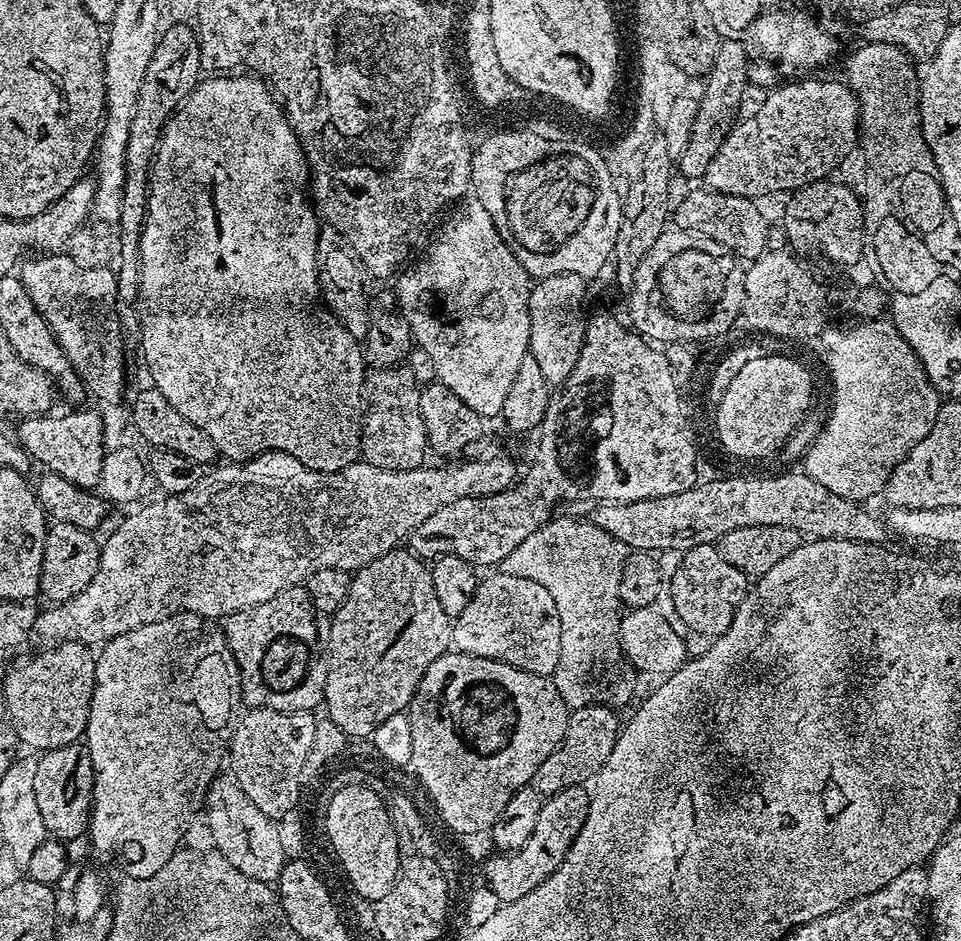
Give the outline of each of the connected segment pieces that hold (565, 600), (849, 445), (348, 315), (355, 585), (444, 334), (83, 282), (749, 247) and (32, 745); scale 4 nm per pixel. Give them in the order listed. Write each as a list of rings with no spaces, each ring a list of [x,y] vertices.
[[[554,516],[541,524],[533,534],[512,550],[500,561],[499,571],[514,574],[516,577],[530,578],[549,590],[558,606],[561,619],[561,655],[555,668],[552,681],[569,709],[581,708],[592,703],[601,703],[610,692],[630,692],[636,686],[637,669],[626,659],[621,646],[620,624],[623,618],[623,581],[625,566],[630,559],[628,544],[603,530],[591,519],[574,516]]]
[[[877,318],[874,320],[860,320],[855,322],[849,328],[832,328],[825,327],[824,331],[818,337],[818,343],[824,347],[824,360],[828,363],[828,368],[832,371],[832,384],[836,387],[836,401],[832,404],[832,413],[828,416],[828,421],[824,424],[824,429],[816,436],[816,441],[808,448],[808,453],[804,456],[803,471],[808,473],[810,478],[814,478],[818,482],[822,482],[822,486],[826,486],[828,490],[834,490],[834,494],[842,494],[842,498],[850,498],[851,500],[859,500],[868,502],[871,496],[876,496],[885,491],[888,486],[888,479],[898,461],[903,460],[904,456],[918,442],[922,442],[922,438],[926,438],[926,434],[930,434],[930,430],[936,424],[936,418],[940,415],[940,406],[942,403],[941,393],[936,391],[936,387],[930,382],[930,378],[924,369],[924,363],[916,356],[915,350],[903,333],[896,328],[891,319]]]
[[[325,223],[318,238],[318,283],[320,285],[319,299],[332,315],[340,319],[340,324],[357,342],[366,338],[366,330],[370,326],[368,313],[369,293],[364,293],[364,263],[358,258],[354,246],[333,224]]]
[[[397,546],[392,551],[386,552],[378,558],[374,558],[366,566],[356,569],[350,582],[350,594],[346,598],[346,602],[342,602],[342,606],[338,611],[331,613],[330,620],[332,620],[332,625],[329,626],[328,632],[326,628],[328,673],[326,674],[326,690],[324,691],[323,707],[325,709],[328,708],[326,710],[326,716],[332,719],[348,738],[354,738],[354,736],[371,737],[372,731],[378,726],[378,722],[386,722],[386,718],[390,718],[390,714],[398,714],[399,712],[405,711],[408,705],[412,703],[414,694],[418,690],[418,686],[422,682],[426,670],[430,670],[433,662],[438,657],[443,656],[445,652],[449,651],[450,645],[452,644],[453,621],[446,614],[446,610],[442,610],[442,602],[438,602],[438,594],[434,592],[434,582],[432,581],[429,565],[427,563],[423,564],[414,553],[403,552],[402,549],[403,547]]]
[[[468,198],[457,203],[451,212],[452,217],[441,226],[428,253],[417,264],[409,263],[395,277],[396,303],[412,328],[415,343],[434,358],[436,380],[454,390],[454,394],[458,394],[470,410],[477,412],[481,418],[488,418],[495,412],[496,415],[503,413],[506,390],[514,382],[514,374],[518,374],[518,362],[529,355],[530,280],[524,267],[516,261],[516,255],[496,232],[482,202]]]
[[[36,254],[19,265],[18,275],[85,389],[108,404],[118,403],[124,396],[125,333],[121,317],[112,309],[115,271],[108,266],[78,266],[67,254]]]
[[[699,186],[693,192],[688,192],[680,200],[680,205],[675,205],[674,216],[678,219],[679,227],[699,228],[707,236],[712,236],[722,242],[726,247],[737,253],[745,252],[748,258],[763,256],[768,244],[768,220],[760,213],[760,208],[755,204],[755,199],[748,196],[731,196],[722,194],[714,188]]]
[[[66,640],[59,645],[57,652],[40,652],[37,656],[32,656],[29,660],[20,660],[8,673],[4,676],[4,685],[2,691],[5,694],[5,700],[2,703],[7,709],[8,716],[13,720],[14,730],[16,731],[19,743],[28,750],[47,750],[57,748],[58,746],[66,746],[67,744],[77,743],[84,735],[84,727],[88,721],[90,712],[90,698],[94,694],[94,678],[96,677],[96,656],[93,649],[87,644],[81,644],[79,640]]]

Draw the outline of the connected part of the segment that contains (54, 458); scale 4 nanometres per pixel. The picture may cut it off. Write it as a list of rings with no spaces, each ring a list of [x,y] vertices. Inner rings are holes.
[[[80,408],[77,412],[64,412],[61,416],[35,414],[25,416],[14,432],[15,439],[31,456],[31,459],[49,472],[56,472],[66,482],[80,488],[95,489],[100,482],[102,462],[106,451],[104,444],[104,420],[92,408]]]

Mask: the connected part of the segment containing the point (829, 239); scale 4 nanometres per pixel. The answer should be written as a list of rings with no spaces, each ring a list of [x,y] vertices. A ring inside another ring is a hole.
[[[836,178],[815,180],[803,184],[787,197],[788,205],[784,208],[784,232],[792,240],[805,244],[812,252],[821,252],[828,260],[836,264],[856,264],[866,252],[866,229],[864,226],[864,206],[861,197],[852,188],[839,184]]]

